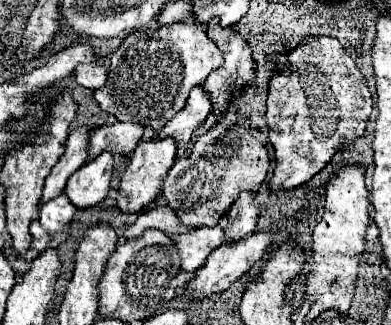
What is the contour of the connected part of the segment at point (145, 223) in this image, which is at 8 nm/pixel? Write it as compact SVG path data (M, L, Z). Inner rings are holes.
M155 206L155 208L147 208L143 214L139 214L137 222L131 224L127 230L125 230L125 240L133 240L133 238L139 238L147 228L153 228L153 230L163 230L167 236L173 236L173 234L183 234L183 232L189 232L191 228L183 226L179 222L179 218L175 218L173 210L165 208L165 206Z

